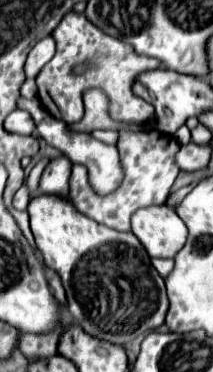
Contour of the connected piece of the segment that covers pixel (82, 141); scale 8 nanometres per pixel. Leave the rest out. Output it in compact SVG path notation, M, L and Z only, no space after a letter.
M46 116L40 126L38 126L42 138L58 148L66 158L70 158L70 162L74 164L84 164L88 168L88 180L90 180L90 186L94 188L96 194L100 196L108 196L112 192L116 192L120 188L120 182L124 180L124 168L120 164L120 154L118 154L118 148L116 146L108 146L96 138L92 138L90 134L84 134L84 132L76 132L76 130L70 130L66 122L54 118L54 116Z

